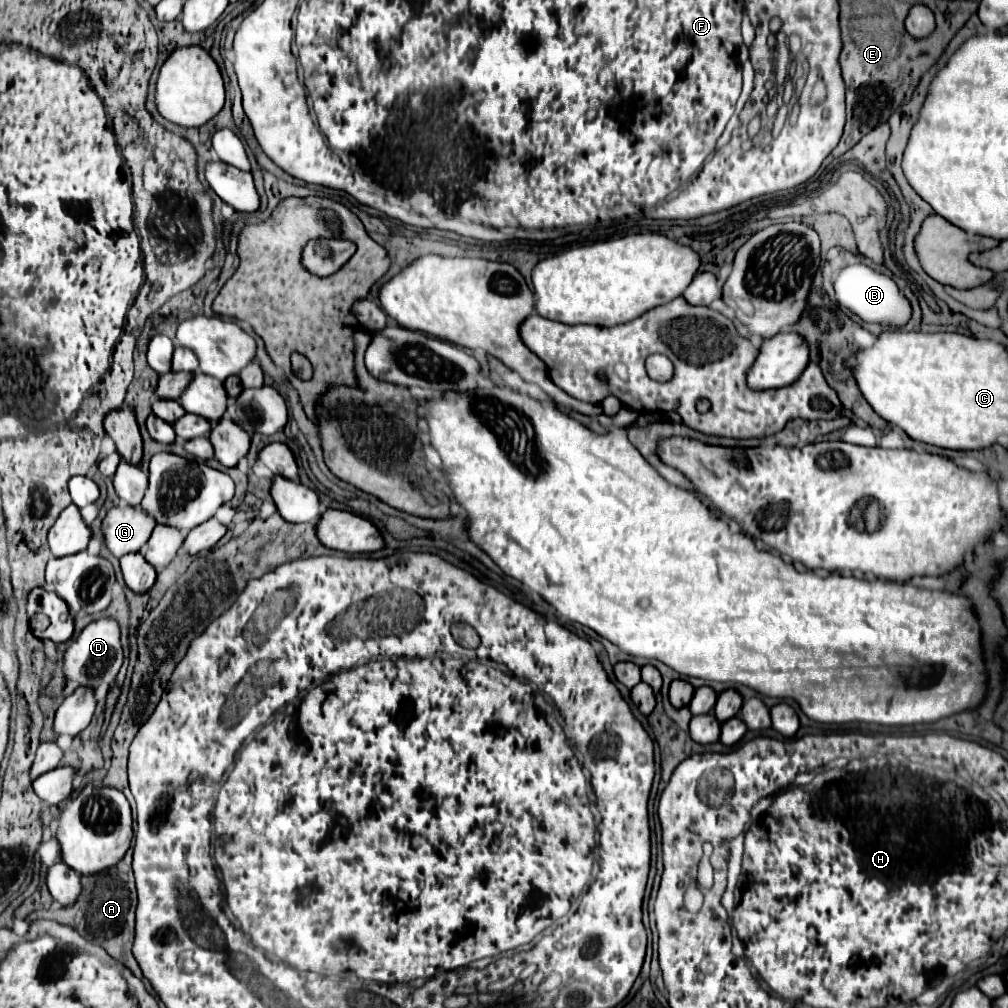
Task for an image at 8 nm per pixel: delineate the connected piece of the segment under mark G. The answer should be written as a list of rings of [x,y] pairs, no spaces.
[[[114,507],[102,521],[104,545],[116,559],[126,553],[138,553],[146,545],[154,527],[154,519],[140,509]]]

